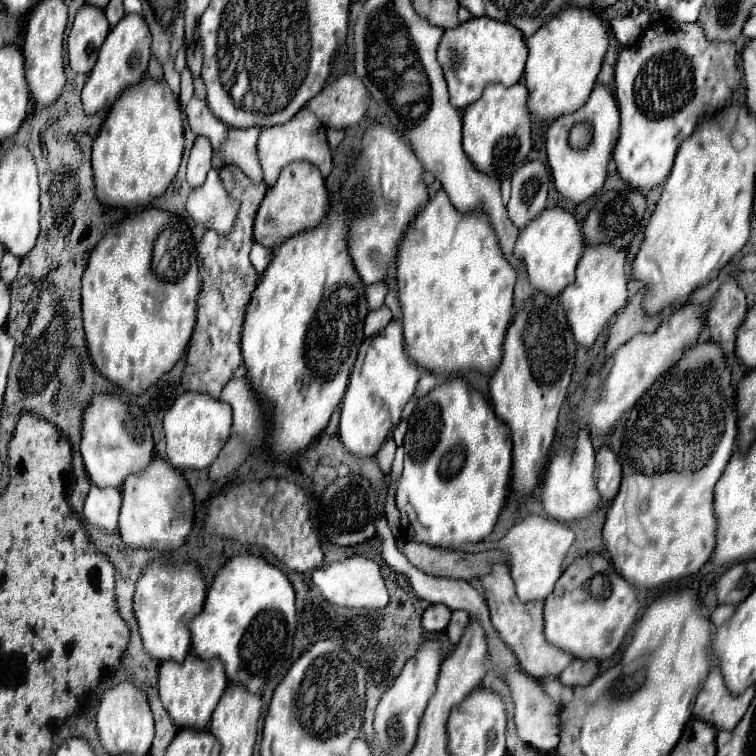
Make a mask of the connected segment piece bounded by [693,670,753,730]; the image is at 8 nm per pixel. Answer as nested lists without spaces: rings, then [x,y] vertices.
[[[713,670],[695,700],[693,712],[697,718],[713,722],[717,730],[733,730],[733,726],[737,726],[737,722],[749,708],[751,698],[753,686],[747,688],[743,694],[733,696],[723,682],[721,670]]]

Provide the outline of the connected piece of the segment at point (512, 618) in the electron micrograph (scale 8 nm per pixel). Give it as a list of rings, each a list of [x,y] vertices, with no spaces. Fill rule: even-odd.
[[[493,564],[491,572],[485,576],[479,576],[479,582],[485,590],[485,600],[491,614],[491,624],[499,632],[501,640],[513,650],[513,654],[519,660],[519,666],[525,674],[533,678],[543,676],[559,676],[561,670],[573,660],[571,654],[563,652],[557,646],[551,646],[543,636],[543,602],[537,604],[523,604],[517,600],[513,590],[513,580],[509,578],[507,564]]]

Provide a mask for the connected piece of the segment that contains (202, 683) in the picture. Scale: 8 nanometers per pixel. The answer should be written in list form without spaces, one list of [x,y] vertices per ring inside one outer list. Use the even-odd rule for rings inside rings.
[[[187,654],[183,662],[165,660],[159,664],[159,698],[163,702],[163,708],[173,718],[173,722],[179,728],[193,728],[193,730],[205,730],[209,726],[209,718],[213,714],[213,706],[217,706],[225,686],[227,676],[223,664],[213,660],[203,660],[195,654]]]

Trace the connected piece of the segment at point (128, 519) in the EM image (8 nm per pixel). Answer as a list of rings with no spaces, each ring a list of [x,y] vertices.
[[[153,456],[145,470],[125,478],[121,494],[119,534],[127,546],[173,550],[185,542],[193,524],[193,494],[181,470],[169,466],[159,456]]]

